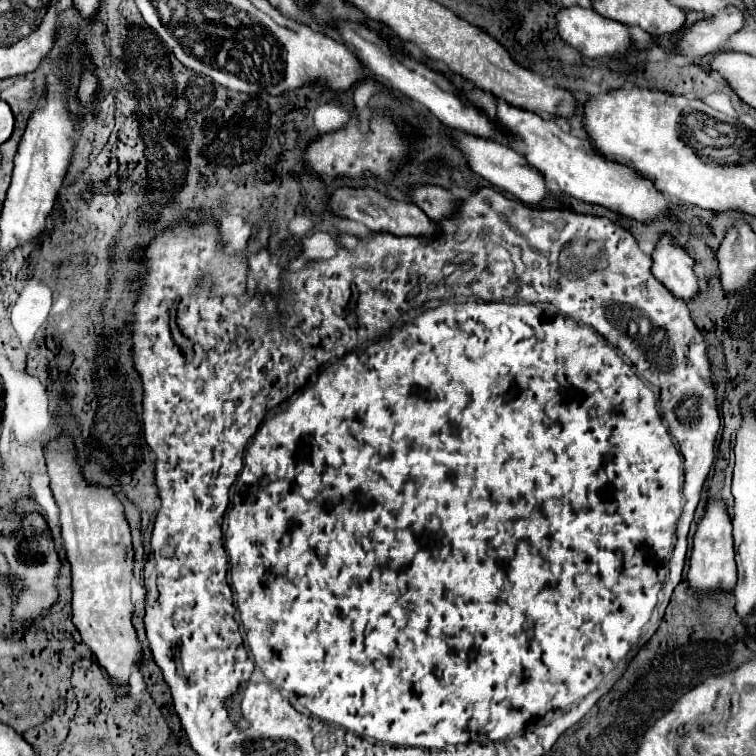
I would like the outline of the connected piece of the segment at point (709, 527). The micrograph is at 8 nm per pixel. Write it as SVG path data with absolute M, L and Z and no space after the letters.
M709 498L705 504L703 518L699 520L697 532L693 536L689 584L697 592L713 592L713 590L733 590L735 582L737 582L737 568L735 568L735 560L733 560L731 518L729 518L727 506L721 498Z

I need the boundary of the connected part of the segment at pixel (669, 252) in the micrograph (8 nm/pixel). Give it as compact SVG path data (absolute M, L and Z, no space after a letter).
M661 234L651 254L653 276L663 282L677 298L689 300L699 292L697 276L693 272L693 258L677 246L671 234Z

